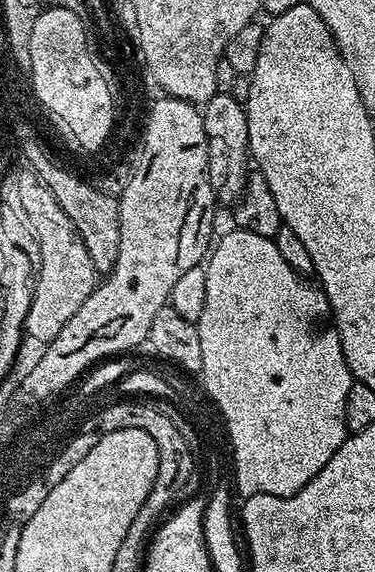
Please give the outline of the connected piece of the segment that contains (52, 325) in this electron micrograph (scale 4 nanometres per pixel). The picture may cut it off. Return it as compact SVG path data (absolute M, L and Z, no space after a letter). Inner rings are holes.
M32 173L25 176L17 174L22 181L22 203L28 211L27 226L38 240L38 255L36 253L36 276L33 278L33 291L24 333L31 337L34 343L48 343L64 331L64 323L80 311L84 299L92 295L96 287L96 270L92 259L88 259L88 247L84 247L84 239L76 231L72 219L64 215L64 207L56 203L52 191L43 185Z

